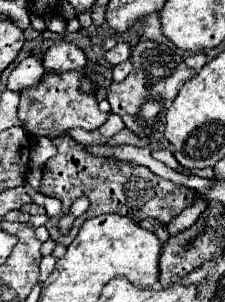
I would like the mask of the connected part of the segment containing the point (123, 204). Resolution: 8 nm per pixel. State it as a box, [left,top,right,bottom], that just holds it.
[41,135,197,245]

